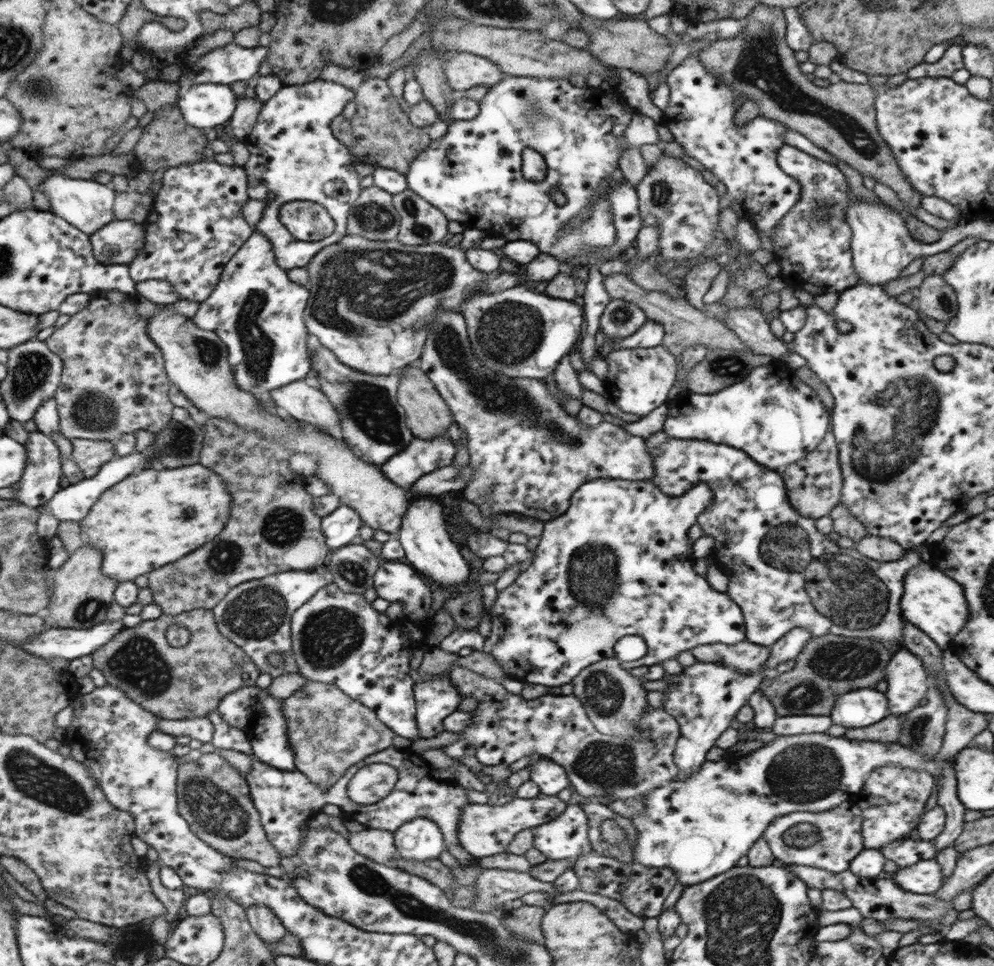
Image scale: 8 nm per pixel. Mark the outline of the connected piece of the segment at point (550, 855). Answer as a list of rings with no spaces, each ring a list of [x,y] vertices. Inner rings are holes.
[[[568,804],[558,818],[531,828],[531,831],[533,832],[534,848],[544,853],[547,859],[564,861],[592,854],[592,847],[588,838],[588,817],[580,805]]]

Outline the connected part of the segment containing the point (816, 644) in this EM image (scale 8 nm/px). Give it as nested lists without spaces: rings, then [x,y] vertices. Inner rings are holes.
[[[826,635],[810,637],[809,642],[802,648],[802,653],[796,658],[796,666],[778,678],[765,678],[759,690],[770,699],[775,707],[777,717],[782,716],[829,716],[840,694],[847,694],[858,689],[875,689],[876,683],[885,679],[884,670],[892,655],[887,647],[870,638]]]

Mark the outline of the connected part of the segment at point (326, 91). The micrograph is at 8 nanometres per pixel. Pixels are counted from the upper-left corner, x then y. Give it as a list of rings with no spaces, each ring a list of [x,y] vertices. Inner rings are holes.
[[[322,78],[301,85],[283,85],[276,94],[264,102],[258,113],[256,124],[244,139],[250,151],[248,162],[244,164],[245,171],[249,176],[250,199],[268,201],[255,232],[264,234],[270,240],[276,263],[285,271],[305,267],[320,250],[342,241],[347,234],[347,218],[350,208],[359,198],[361,178],[355,170],[357,161],[354,160],[349,148],[334,136],[330,129],[330,122],[342,114],[346,103],[354,100],[355,96],[354,90]],[[296,200],[313,201],[320,204],[334,219],[335,230],[332,235],[317,242],[304,242],[294,238],[279,219],[279,211],[285,203]]]

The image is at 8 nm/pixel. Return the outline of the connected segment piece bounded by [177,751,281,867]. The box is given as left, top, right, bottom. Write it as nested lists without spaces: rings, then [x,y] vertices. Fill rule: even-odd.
[[[218,751],[178,766],[177,792],[182,798],[182,814],[190,818],[198,838],[234,859],[254,860],[265,867],[280,864],[281,854],[266,837],[248,780]]]

